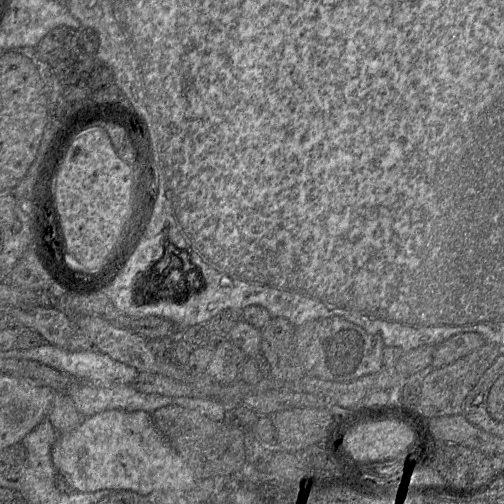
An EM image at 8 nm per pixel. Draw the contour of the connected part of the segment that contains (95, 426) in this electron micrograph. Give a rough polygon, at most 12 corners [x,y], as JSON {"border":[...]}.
{"border":[[112,409],[58,436],[79,492],[185,493],[198,481],[151,414]]}

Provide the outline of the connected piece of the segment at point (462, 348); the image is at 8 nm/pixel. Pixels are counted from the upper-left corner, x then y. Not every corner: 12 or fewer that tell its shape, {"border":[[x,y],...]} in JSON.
{"border":[[460,333],[435,347],[432,369],[483,347],[478,333]]}

